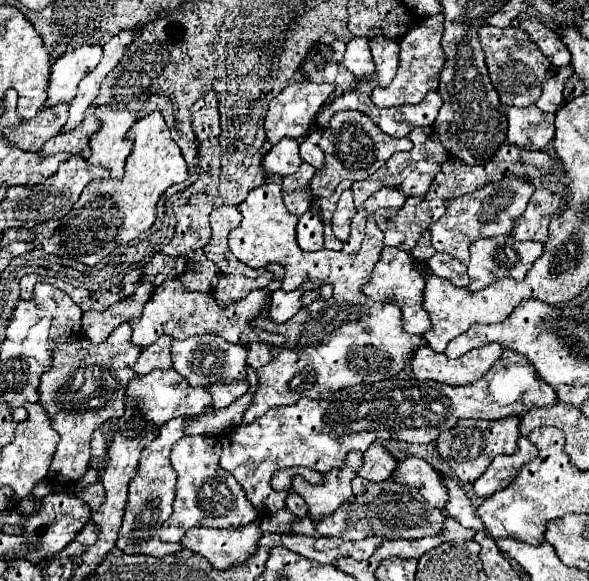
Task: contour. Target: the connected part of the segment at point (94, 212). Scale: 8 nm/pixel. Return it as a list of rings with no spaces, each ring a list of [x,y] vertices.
[[[158,111],[132,125],[128,139],[132,139],[134,145],[132,153],[126,159],[124,179],[96,179],[88,183],[80,199],[74,203],[72,211],[60,219],[54,235],[50,239],[38,239],[46,253],[70,257],[90,267],[102,263],[112,249],[128,245],[132,239],[148,231],[156,220],[156,203],[166,189],[188,179],[188,167],[184,163],[180,147],[172,141],[170,129],[166,127],[164,117]]]

